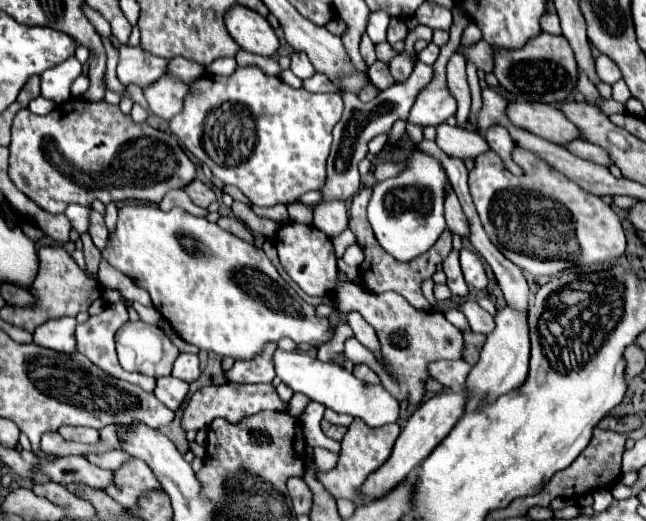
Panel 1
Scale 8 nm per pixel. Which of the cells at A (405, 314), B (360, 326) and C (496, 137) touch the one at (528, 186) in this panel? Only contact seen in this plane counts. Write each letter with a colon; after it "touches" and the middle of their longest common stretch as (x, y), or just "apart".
A: apart
B: apart
C: touches (512, 159)

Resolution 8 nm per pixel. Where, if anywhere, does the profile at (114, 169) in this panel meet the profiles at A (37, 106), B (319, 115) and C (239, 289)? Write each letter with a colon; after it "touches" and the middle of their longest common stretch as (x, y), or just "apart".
A: touches (40, 114)
B: touches (176, 137)
C: touches (139, 202)

